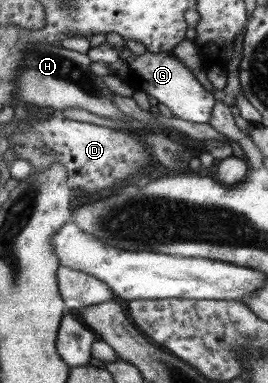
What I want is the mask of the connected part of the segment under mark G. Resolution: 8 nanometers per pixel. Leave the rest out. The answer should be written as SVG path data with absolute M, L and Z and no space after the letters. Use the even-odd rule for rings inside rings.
M104 42L87 51L89 57L98 63L104 63L112 74L122 79L126 85L130 85L135 91L146 91L147 95L155 97L159 103L163 103L170 109L174 117L180 117L184 121L192 123L208 123L210 113L213 113L214 96L208 93L200 81L178 61L170 52L152 53L148 50L142 55L135 55L128 48L118 50L110 43Z

